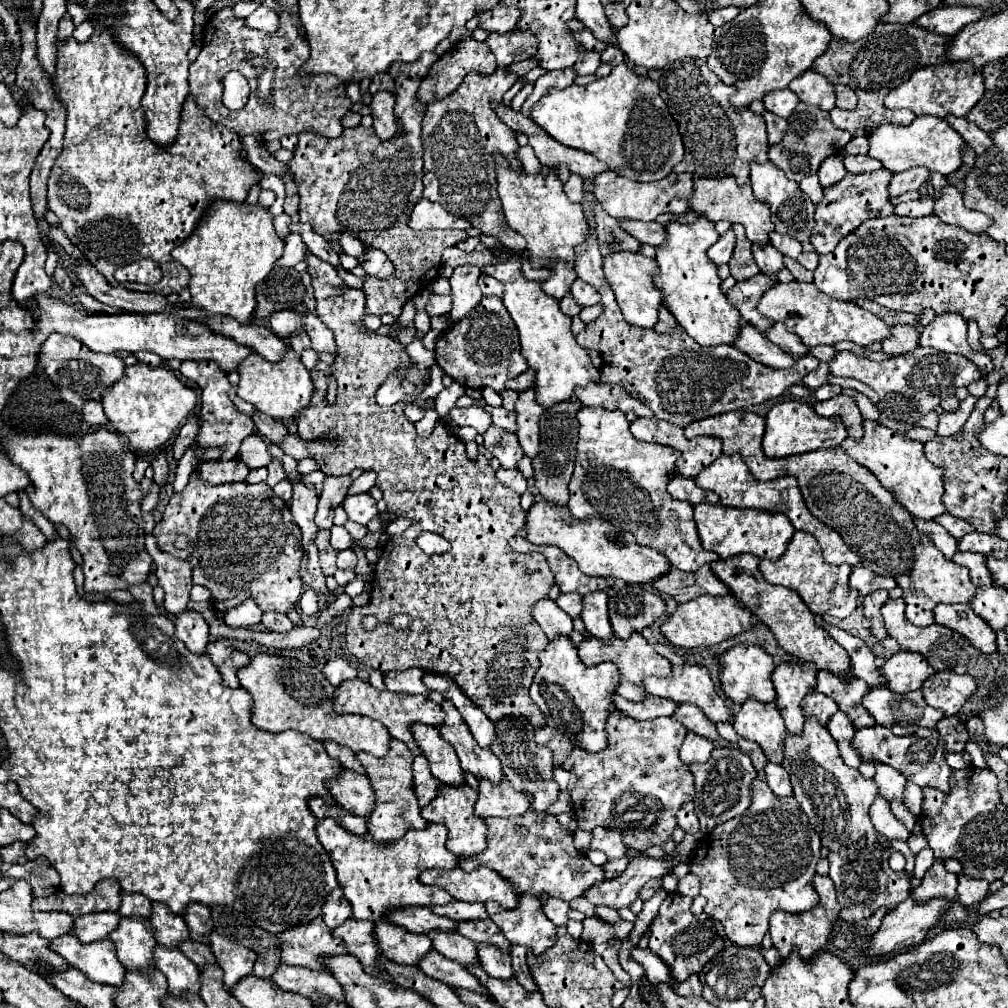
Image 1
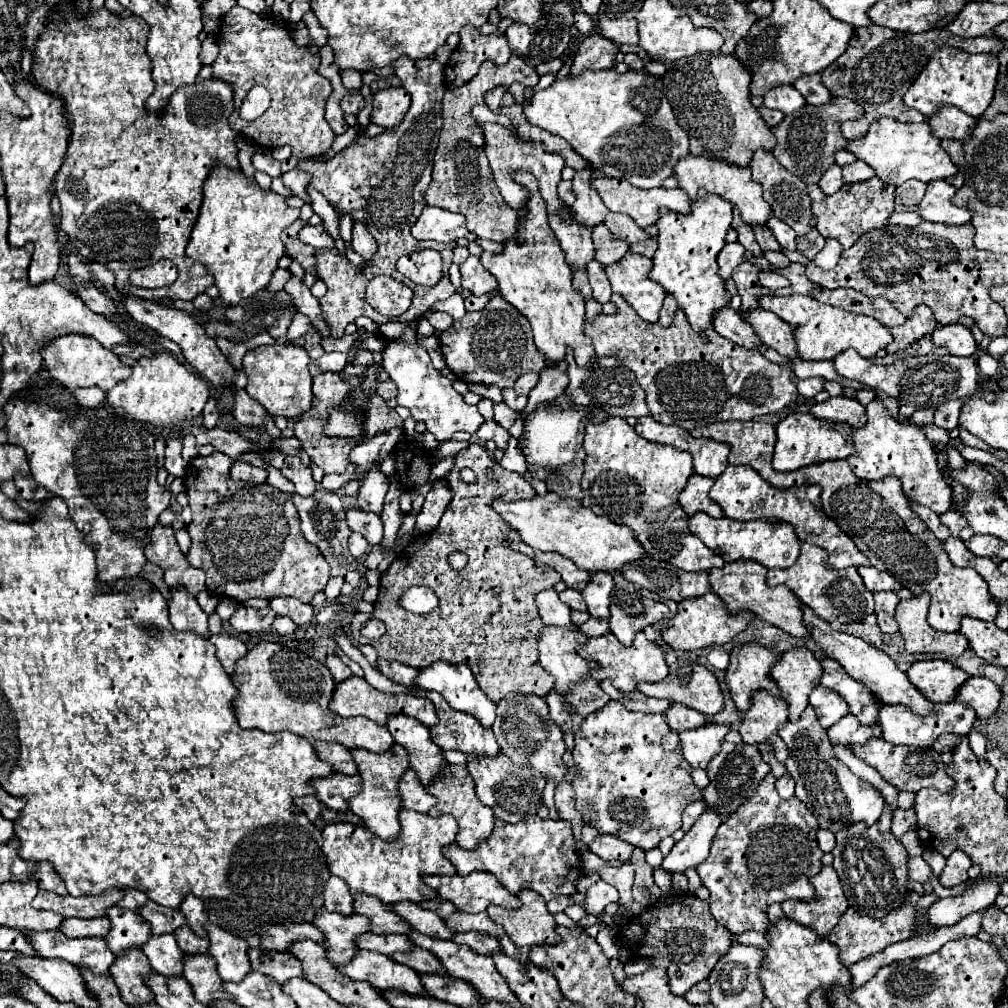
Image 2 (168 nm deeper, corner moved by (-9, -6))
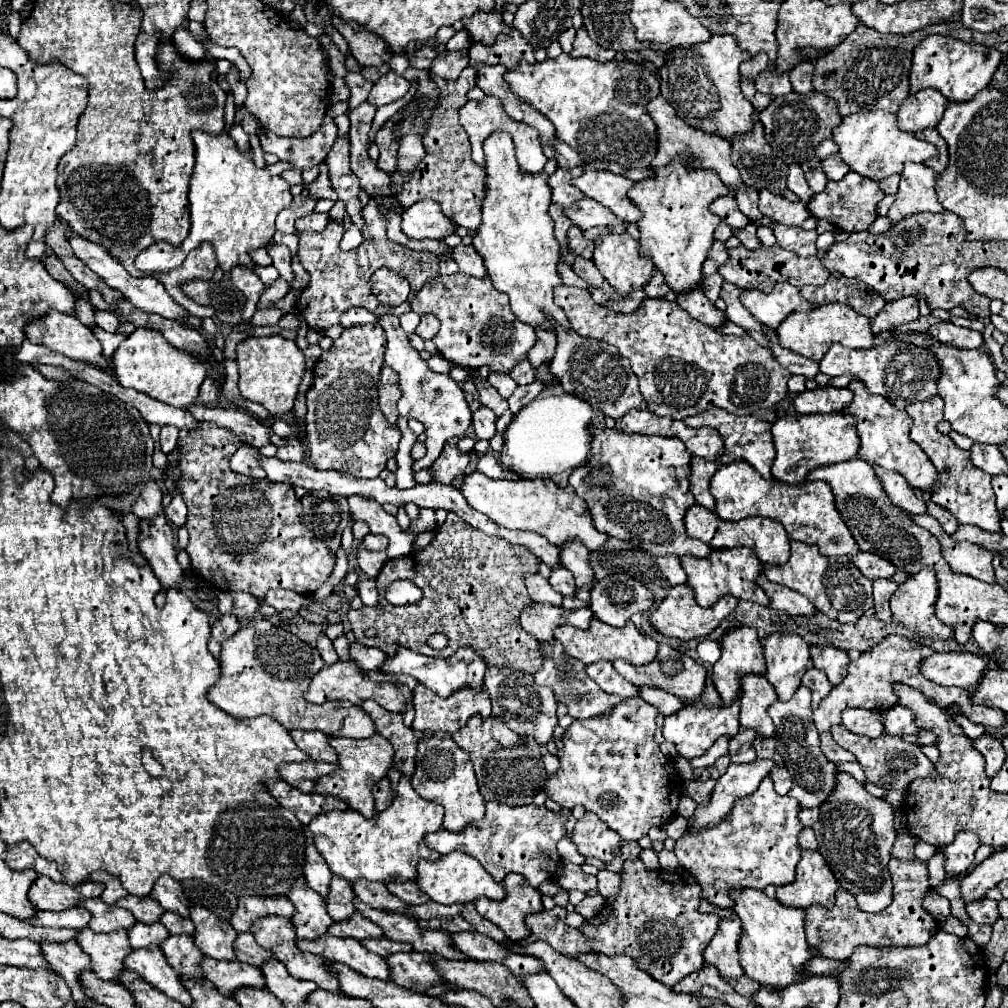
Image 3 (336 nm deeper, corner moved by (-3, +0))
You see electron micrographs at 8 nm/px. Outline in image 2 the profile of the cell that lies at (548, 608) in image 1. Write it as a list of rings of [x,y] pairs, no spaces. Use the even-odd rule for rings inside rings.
[[[544,590],[536,594],[536,606],[544,620],[550,626],[570,626],[570,610],[564,602],[560,602],[556,590]]]

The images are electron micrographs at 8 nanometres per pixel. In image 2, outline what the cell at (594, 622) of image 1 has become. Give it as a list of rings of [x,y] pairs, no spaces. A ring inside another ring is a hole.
[[[604,572],[590,574],[588,586],[584,586],[584,590],[582,590],[582,596],[584,596],[584,602],[588,606],[590,616],[608,618],[612,588],[614,588],[612,574],[604,574]]]

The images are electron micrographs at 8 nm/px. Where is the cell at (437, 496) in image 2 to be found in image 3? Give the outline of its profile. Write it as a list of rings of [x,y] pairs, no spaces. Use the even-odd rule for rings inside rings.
[[[448,442],[448,444],[442,448],[442,454],[438,456],[438,460],[430,466],[432,482],[452,484],[452,480],[454,480],[458,474],[464,474],[464,472],[466,472],[468,464],[470,464],[470,460],[468,460],[466,452],[458,452],[458,450],[456,450],[456,444],[454,444],[454,442]]]

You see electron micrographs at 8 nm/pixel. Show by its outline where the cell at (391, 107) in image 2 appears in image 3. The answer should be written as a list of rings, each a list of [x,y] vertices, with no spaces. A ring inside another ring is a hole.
[[[388,72],[372,86],[368,102],[374,108],[382,108],[382,106],[386,106],[390,102],[400,100],[408,90],[410,90],[410,82],[408,80],[404,80],[402,76],[396,76],[394,72]]]

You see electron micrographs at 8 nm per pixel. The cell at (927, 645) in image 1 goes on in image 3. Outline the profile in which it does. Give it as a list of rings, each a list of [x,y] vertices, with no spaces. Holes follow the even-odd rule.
[[[922,568],[918,574],[908,576],[894,592],[890,606],[892,616],[908,630],[930,640],[952,640],[952,628],[940,624],[934,616],[934,600],[938,596],[936,578],[932,568]]]

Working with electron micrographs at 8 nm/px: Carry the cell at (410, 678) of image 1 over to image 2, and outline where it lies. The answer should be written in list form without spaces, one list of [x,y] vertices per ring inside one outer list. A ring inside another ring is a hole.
[[[378,658],[378,670],[388,676],[390,680],[404,684],[404,686],[414,686],[414,678],[418,676],[418,670],[412,666],[404,666],[402,662],[394,662],[394,660],[380,660]]]

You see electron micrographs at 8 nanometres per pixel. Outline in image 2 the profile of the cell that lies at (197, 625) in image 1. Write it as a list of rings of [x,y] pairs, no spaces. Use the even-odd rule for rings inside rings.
[[[176,586],[176,590],[170,588],[170,594],[172,596],[168,600],[168,610],[172,626],[176,630],[190,630],[202,636],[210,636],[208,616],[202,612],[196,598],[192,598],[192,594],[186,590],[180,590],[180,586]]]

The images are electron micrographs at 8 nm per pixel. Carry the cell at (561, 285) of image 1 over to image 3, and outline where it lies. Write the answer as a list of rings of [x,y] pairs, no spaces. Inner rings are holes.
[[[558,168],[548,178],[548,184],[552,186],[552,204],[562,206],[564,210],[576,206],[584,198],[584,194],[578,188],[574,188],[570,184],[570,180],[572,180],[572,174],[568,170],[562,170],[562,168]]]

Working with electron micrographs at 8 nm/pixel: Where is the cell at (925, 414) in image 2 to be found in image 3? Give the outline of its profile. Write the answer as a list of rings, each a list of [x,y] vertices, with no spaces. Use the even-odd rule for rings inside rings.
[[[932,396],[930,400],[910,404],[906,412],[912,418],[912,428],[910,428],[910,438],[926,452],[934,468],[938,470],[938,484],[932,492],[918,492],[924,500],[936,502],[938,506],[944,506],[952,516],[958,520],[958,524],[972,524],[978,526],[986,532],[1002,532],[1000,528],[1000,512],[996,508],[996,496],[992,490],[992,476],[976,468],[970,460],[970,450],[962,450],[954,444],[954,440],[946,434],[940,434],[936,430],[938,420],[942,420],[942,408],[944,400],[940,396]]]

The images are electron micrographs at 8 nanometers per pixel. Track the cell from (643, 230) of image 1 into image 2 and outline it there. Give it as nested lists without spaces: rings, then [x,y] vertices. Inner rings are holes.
[[[608,212],[608,218],[604,218],[604,226],[614,234],[618,236],[620,240],[628,242],[628,244],[634,244],[634,242],[644,242],[648,240],[650,236],[636,226],[636,222],[632,222],[632,218],[624,216],[624,214],[614,214],[614,212]]]

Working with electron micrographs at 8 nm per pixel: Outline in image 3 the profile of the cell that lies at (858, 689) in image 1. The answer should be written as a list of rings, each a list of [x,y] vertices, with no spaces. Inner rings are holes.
[[[810,646],[810,656],[818,670],[824,670],[832,686],[838,686],[848,674],[850,658],[844,650],[832,646]]]

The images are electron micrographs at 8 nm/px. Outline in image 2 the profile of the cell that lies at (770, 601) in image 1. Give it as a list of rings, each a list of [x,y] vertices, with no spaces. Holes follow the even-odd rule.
[[[736,560],[728,562],[724,568],[710,570],[710,588],[714,594],[720,596],[728,612],[740,612],[740,610],[750,610],[758,618],[778,626],[780,630],[796,636],[796,638],[810,638],[808,630],[802,624],[802,610],[800,610],[800,600],[786,588],[786,586],[776,586],[770,588],[766,584],[766,566],[754,560]]]

